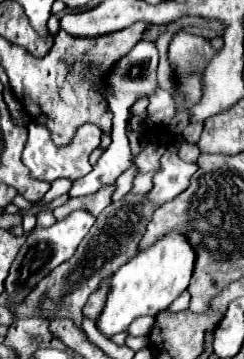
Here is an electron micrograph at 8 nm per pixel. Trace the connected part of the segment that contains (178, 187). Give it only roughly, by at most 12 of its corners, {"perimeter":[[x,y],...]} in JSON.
{"perimeter":[[167,150],[147,198],[157,206],[189,188],[195,162]]}

